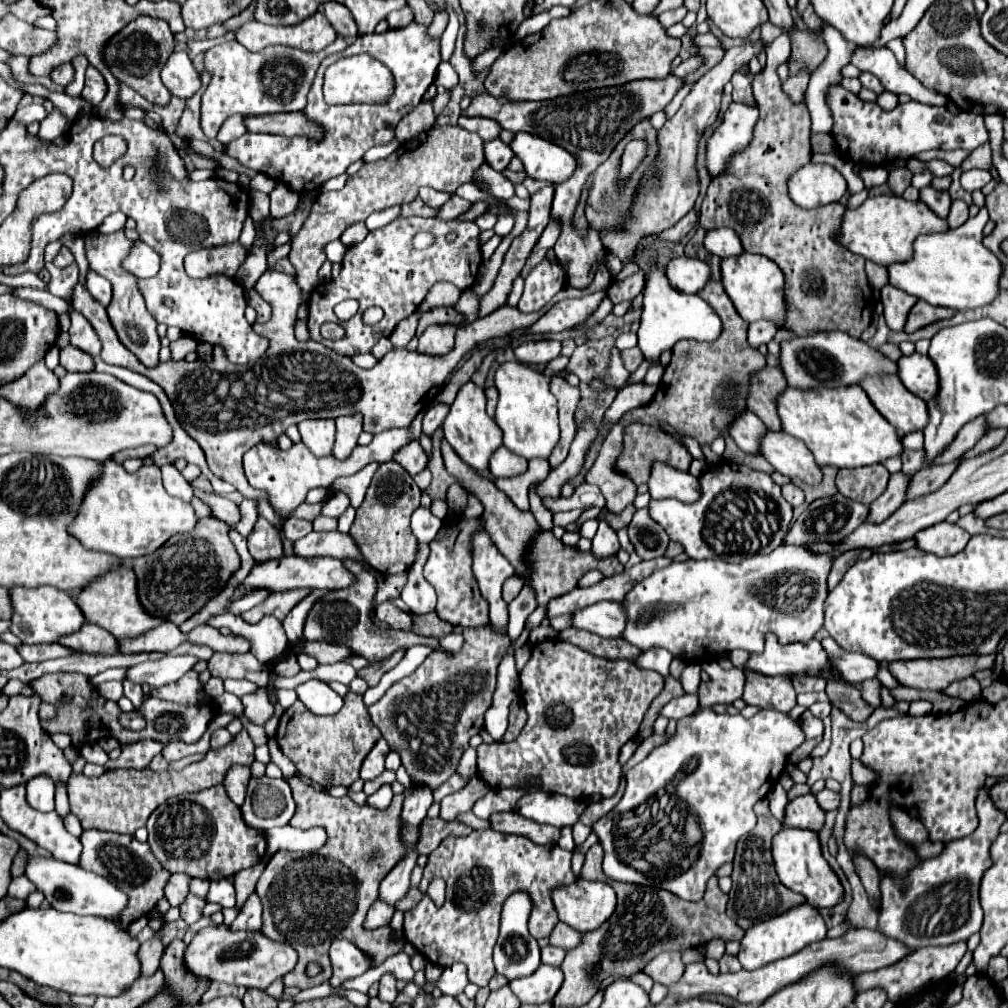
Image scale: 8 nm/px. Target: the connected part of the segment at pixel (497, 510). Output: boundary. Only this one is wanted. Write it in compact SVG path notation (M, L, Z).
M442 439L442 459L444 459L444 465L446 465L446 471L474 497L478 497L478 501L482 503L484 507L484 513L482 513L482 519L484 519L484 529L488 531L490 539L494 541L494 545L498 547L498 551L514 565L516 569L516 575L524 575L528 571L526 567L526 561L524 561L524 553L528 549L528 543L530 539L534 537L534 533L540 529L534 515L528 513L528 511L518 511L514 507L514 503L510 503L510 499L506 499L506 495L502 491L496 489L496 485L492 481L488 481L486 477L478 475L472 467L466 467L466 463L462 463L462 459L458 459L458 455L454 455L454 449L450 447L450 443L446 443Z

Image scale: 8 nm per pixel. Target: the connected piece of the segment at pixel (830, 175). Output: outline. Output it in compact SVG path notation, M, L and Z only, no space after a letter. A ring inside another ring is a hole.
M808 163L796 171L790 181L790 197L802 209L816 209L840 201L846 191L846 179L832 165Z

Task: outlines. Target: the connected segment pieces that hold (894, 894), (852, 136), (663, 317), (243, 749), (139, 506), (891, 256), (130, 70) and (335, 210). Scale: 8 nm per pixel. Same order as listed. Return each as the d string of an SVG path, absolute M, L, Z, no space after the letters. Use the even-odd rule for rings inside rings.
M982 787L978 791L976 809L980 815L978 829L962 839L944 843L940 855L930 859L920 859L914 869L904 877L892 871L880 873L880 917L878 931L886 937L906 943L910 949L920 947L942 947L956 941L966 941L972 933L982 927L982 907L980 907L980 881L990 869L990 847L996 841L1006 813L994 807L988 791Z
M840 85L828 87L826 103L834 119L830 137L836 143L836 151L860 167L886 167L892 161L910 159L930 149L972 151L990 141L984 117L974 115L972 111L960 111L958 115L952 115L946 107L934 107L918 101L898 103L896 109L884 111L878 103L862 101L858 95Z
M652 271L646 289L644 289L644 309L642 323L638 329L638 347L644 353L644 359L650 363L650 369L644 377L644 383L660 383L664 367L660 365L660 355L670 351L680 339L698 339L698 341L714 341L722 333L722 319L718 313L698 295L686 295L670 287L668 279L660 271Z
M242 729L232 743L214 753L208 751L206 757L198 763L186 765L182 771L166 771L156 773L150 769L112 769L102 773L96 779L88 779L84 775L70 775L68 781L68 799L70 811L80 819L84 829L98 829L98 831L114 831L134 835L136 829L146 825L150 813L162 805L166 799L176 797L180 793L198 793L202 789L214 787L222 783L230 765L250 765L254 761L254 743L246 729Z
M104 461L102 479L86 493L76 521L68 531L80 539L86 549L104 551L120 559L134 559L150 555L166 543L172 535L190 533L198 523L196 511L190 503L166 493L160 479L160 467L142 465L136 473L126 473L122 465Z
M894 195L868 197L858 209L844 213L844 223L838 233L838 241L850 251L888 267L890 263L906 263L914 255L914 239L918 235L948 231L946 219L938 219L922 201L906 201Z
M140 15L132 23L128 23L118 35L110 37L110 43L104 47L104 63L110 69L110 73L120 81L130 85L136 93L140 93L144 99L148 99L154 105L168 105L170 103L170 91L160 81L160 71L164 61L174 51L174 37L164 19L152 19L146 15Z
M434 125L418 137L402 143L386 159L366 163L356 175L348 179L344 189L320 191L306 223L292 239L292 249L288 255L296 269L296 283L300 289L312 291L318 285L318 269L326 261L324 247L330 241L340 239L350 225L366 221L366 217L374 211L384 211L388 207L414 201L422 185L450 193L454 193L462 183L476 185L474 173L486 163L484 159L484 141L478 135L468 133L458 125Z

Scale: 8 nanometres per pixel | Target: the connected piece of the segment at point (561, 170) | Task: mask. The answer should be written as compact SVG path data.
M516 133L510 147L514 149L516 157L522 159L524 169L532 179L556 185L568 181L576 171L576 159L562 147L542 137Z

